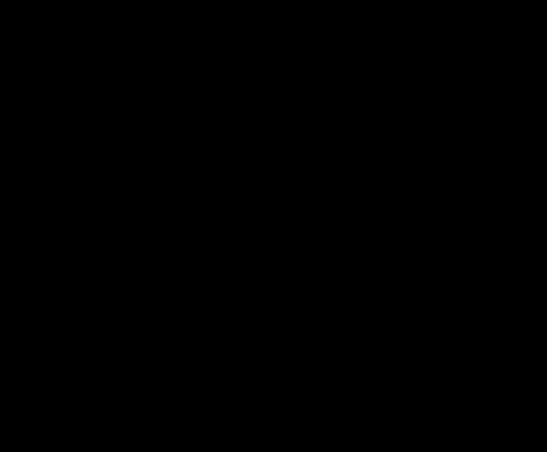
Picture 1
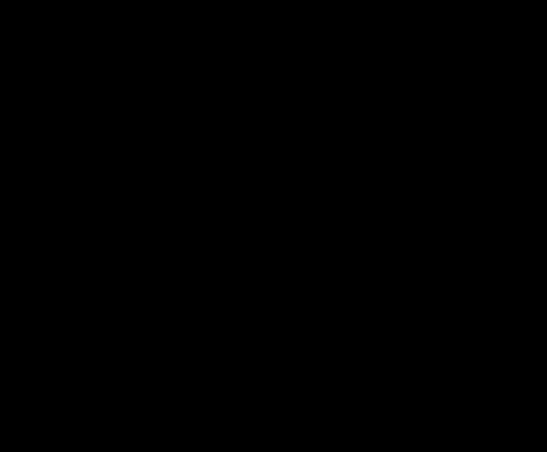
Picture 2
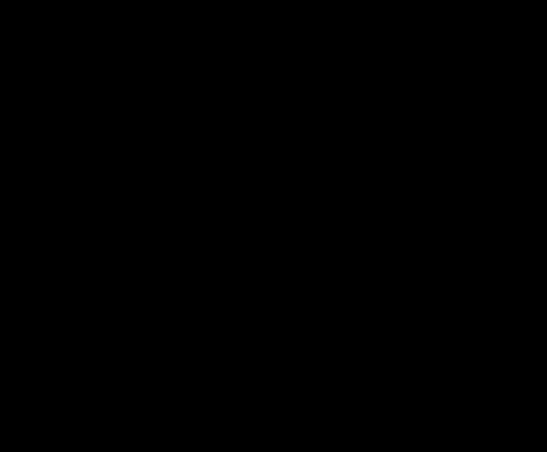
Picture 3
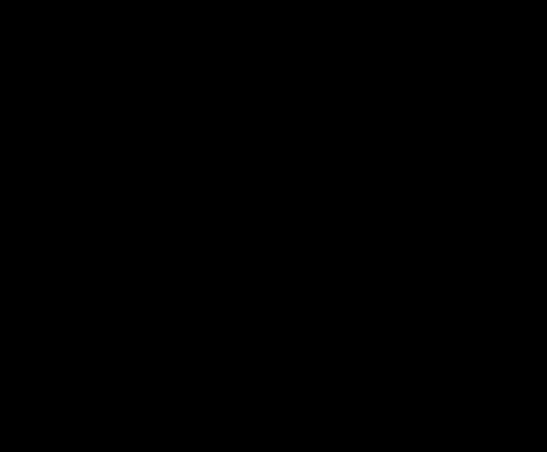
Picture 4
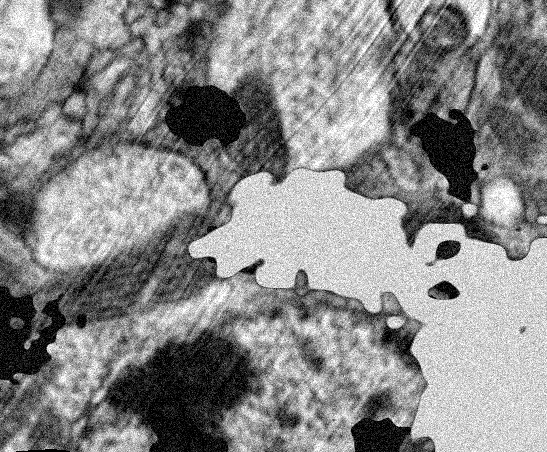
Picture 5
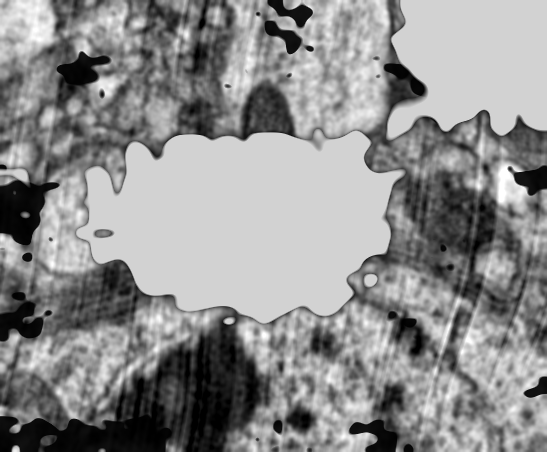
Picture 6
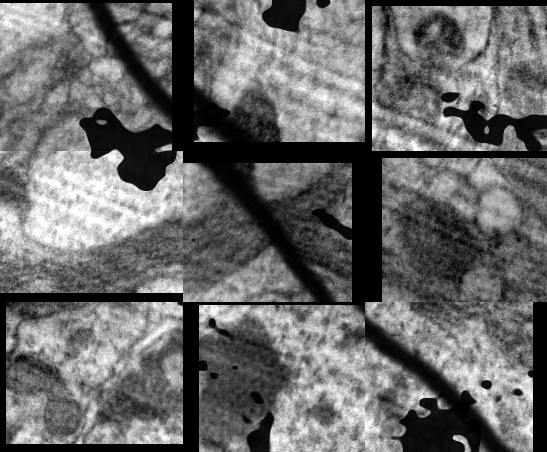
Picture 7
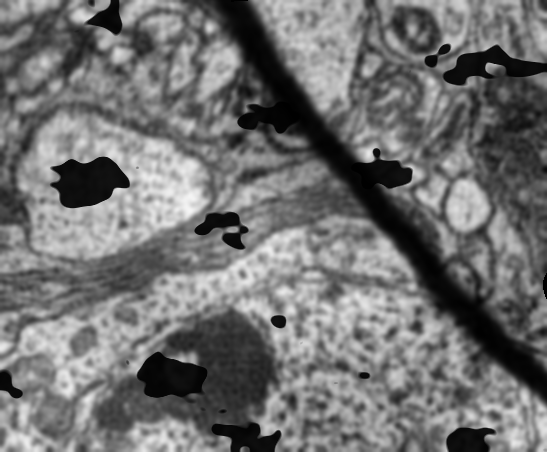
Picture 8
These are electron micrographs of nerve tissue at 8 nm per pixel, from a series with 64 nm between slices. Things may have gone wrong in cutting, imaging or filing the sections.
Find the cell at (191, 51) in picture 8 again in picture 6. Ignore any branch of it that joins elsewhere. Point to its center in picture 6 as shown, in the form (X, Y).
(130, 115)

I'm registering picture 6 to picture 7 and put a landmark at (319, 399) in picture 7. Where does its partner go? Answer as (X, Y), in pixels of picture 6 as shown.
(295, 408)

